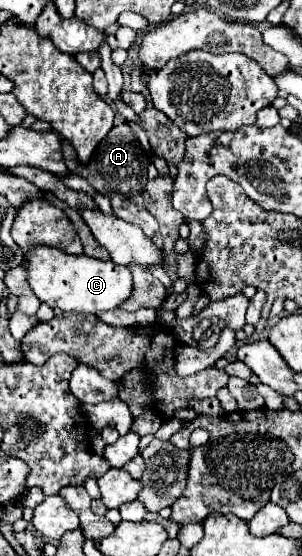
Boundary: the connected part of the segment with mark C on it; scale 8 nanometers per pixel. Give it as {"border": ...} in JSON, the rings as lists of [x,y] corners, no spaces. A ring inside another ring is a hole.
{"border":[[[32,245],[28,257],[22,261],[28,273],[28,285],[34,295],[52,309],[74,311],[74,313],[98,313],[118,309],[122,301],[132,293],[132,275],[124,265],[112,261],[100,261],[88,255],[70,255],[56,247]]]}

